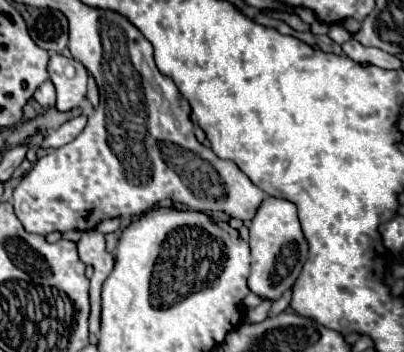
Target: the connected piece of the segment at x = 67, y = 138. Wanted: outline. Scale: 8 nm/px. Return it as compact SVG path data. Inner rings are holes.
M80 115L80 117L74 117L70 121L66 121L62 127L58 127L56 131L52 131L50 135L44 137L42 147L56 149L56 147L62 147L62 145L74 141L82 133L82 129L86 127L86 119L88 119L86 115Z

